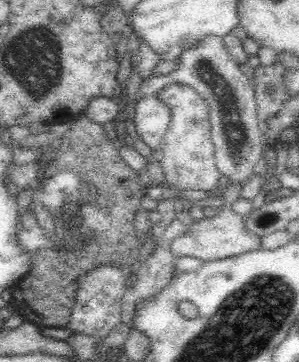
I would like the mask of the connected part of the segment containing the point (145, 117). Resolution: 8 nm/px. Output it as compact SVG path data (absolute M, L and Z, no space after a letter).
M150 95L137 100L134 121L140 137L154 149L159 146L172 118L172 107L159 97Z

